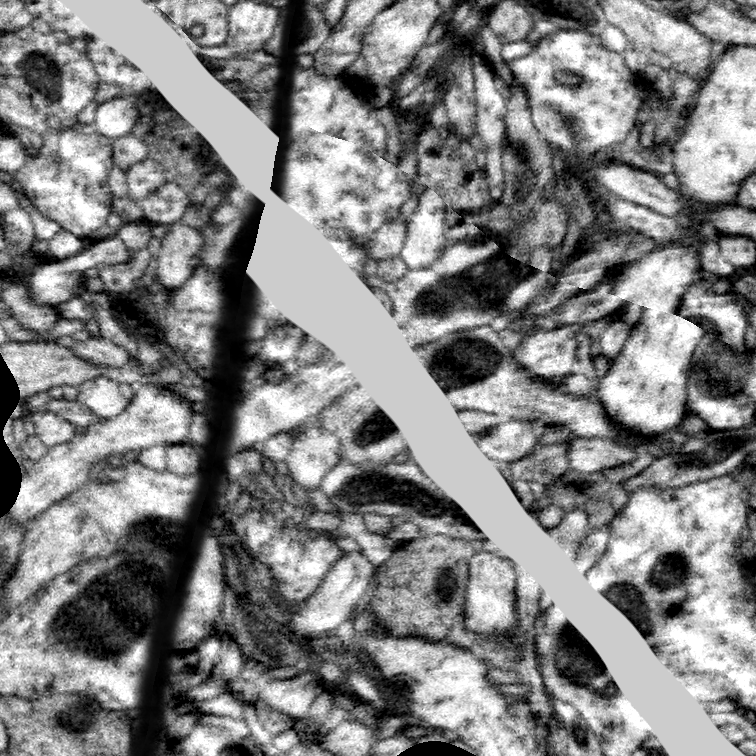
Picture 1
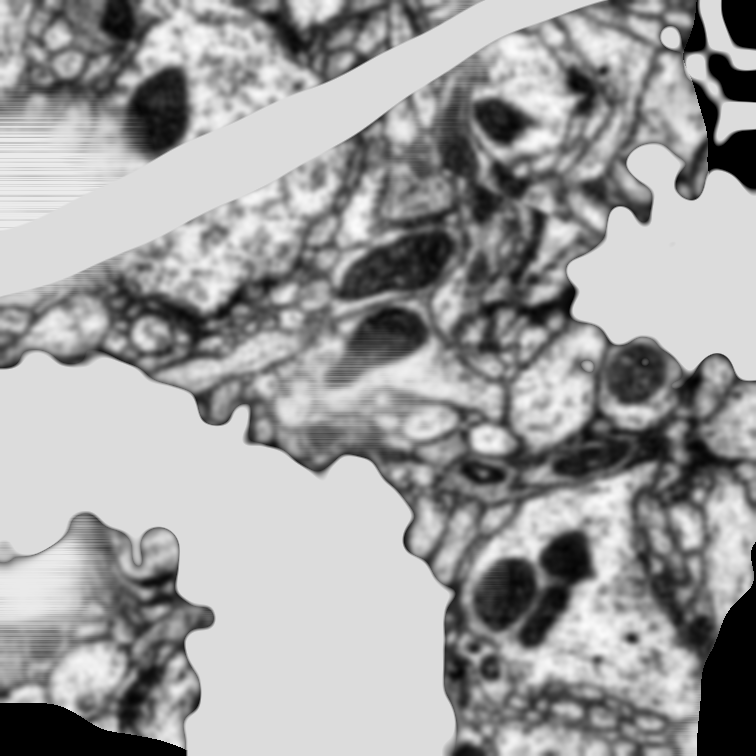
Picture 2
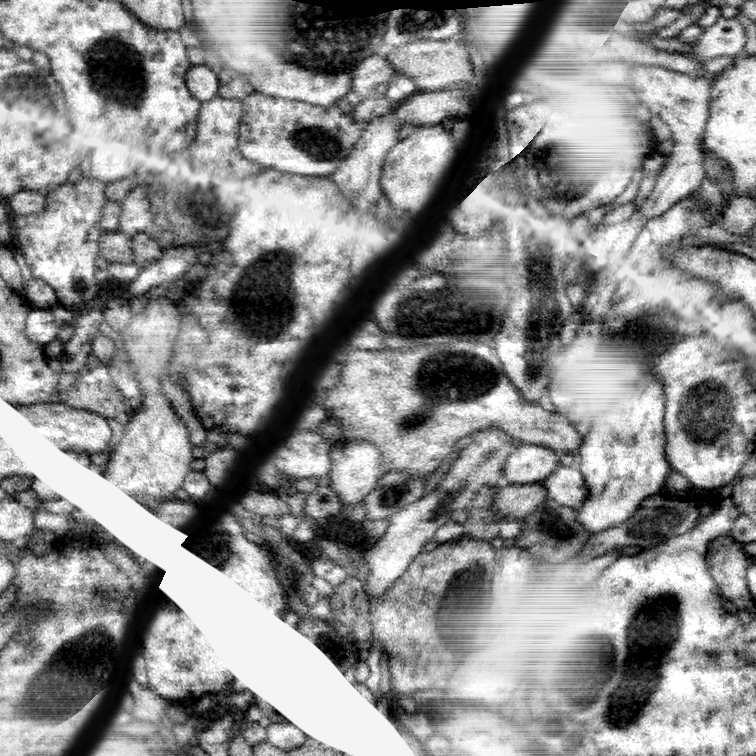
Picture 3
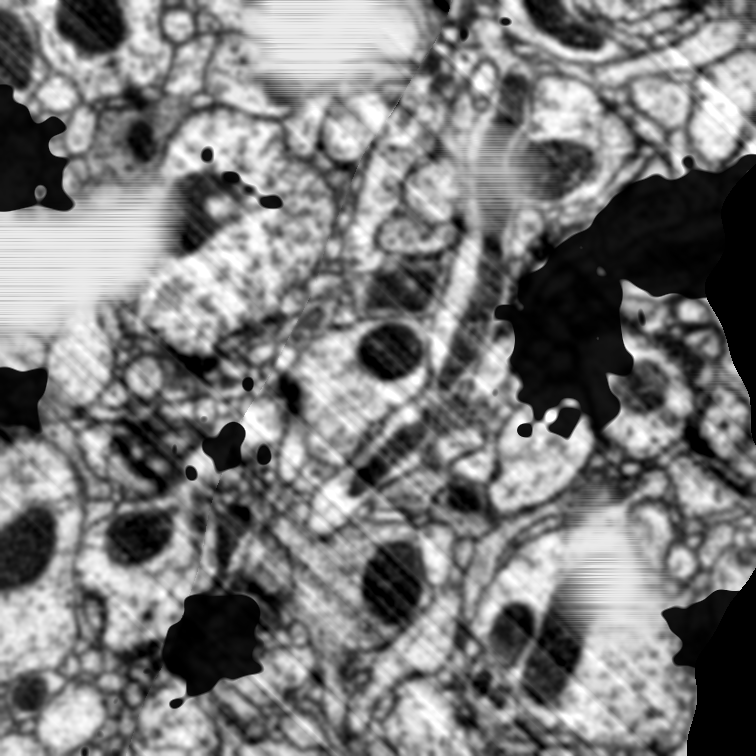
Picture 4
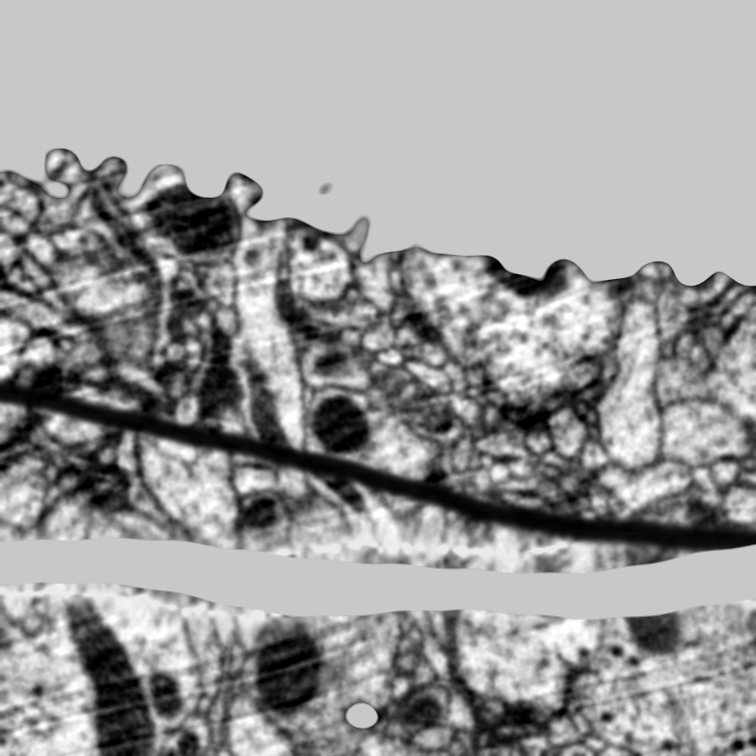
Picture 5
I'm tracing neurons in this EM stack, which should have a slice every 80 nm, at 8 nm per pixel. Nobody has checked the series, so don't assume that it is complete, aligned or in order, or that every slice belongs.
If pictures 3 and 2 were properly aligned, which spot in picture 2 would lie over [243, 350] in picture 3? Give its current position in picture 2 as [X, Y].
[144, 154]

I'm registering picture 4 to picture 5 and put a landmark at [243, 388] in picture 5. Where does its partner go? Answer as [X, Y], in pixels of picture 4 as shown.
[488, 328]

